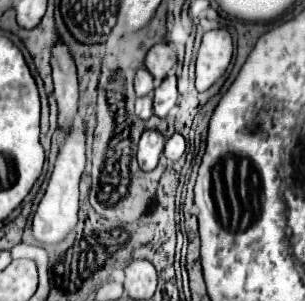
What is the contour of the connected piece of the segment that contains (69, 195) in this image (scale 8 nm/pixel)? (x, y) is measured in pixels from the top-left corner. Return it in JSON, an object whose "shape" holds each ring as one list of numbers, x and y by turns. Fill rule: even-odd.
{"shape":[[77,124,65,138,47,192,43,196,43,200,39,202,39,208,33,216,33,238,41,244,59,244,63,242,73,228,77,226,77,212,79,212,79,178,85,170,85,132,83,128]]}

